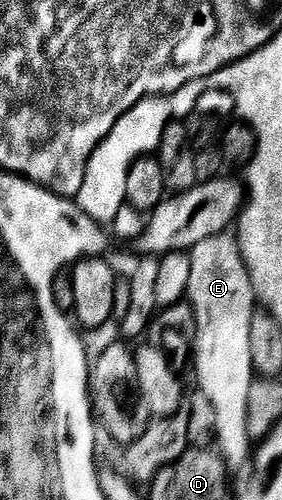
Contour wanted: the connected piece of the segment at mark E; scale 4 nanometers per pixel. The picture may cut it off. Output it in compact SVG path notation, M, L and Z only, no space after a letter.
M222 234L203 238L188 253L191 264L191 276L187 293L188 303L194 312L193 364L197 367L197 384L200 395L211 398L211 406L215 406L215 437L216 447L219 449L226 465L230 469L241 468L250 463L251 441L247 434L247 404L248 394L255 381L255 373L251 358L251 322L253 313L259 301L253 291L253 280L249 276L249 268L245 264L245 256L241 252L241 245L236 235Z

